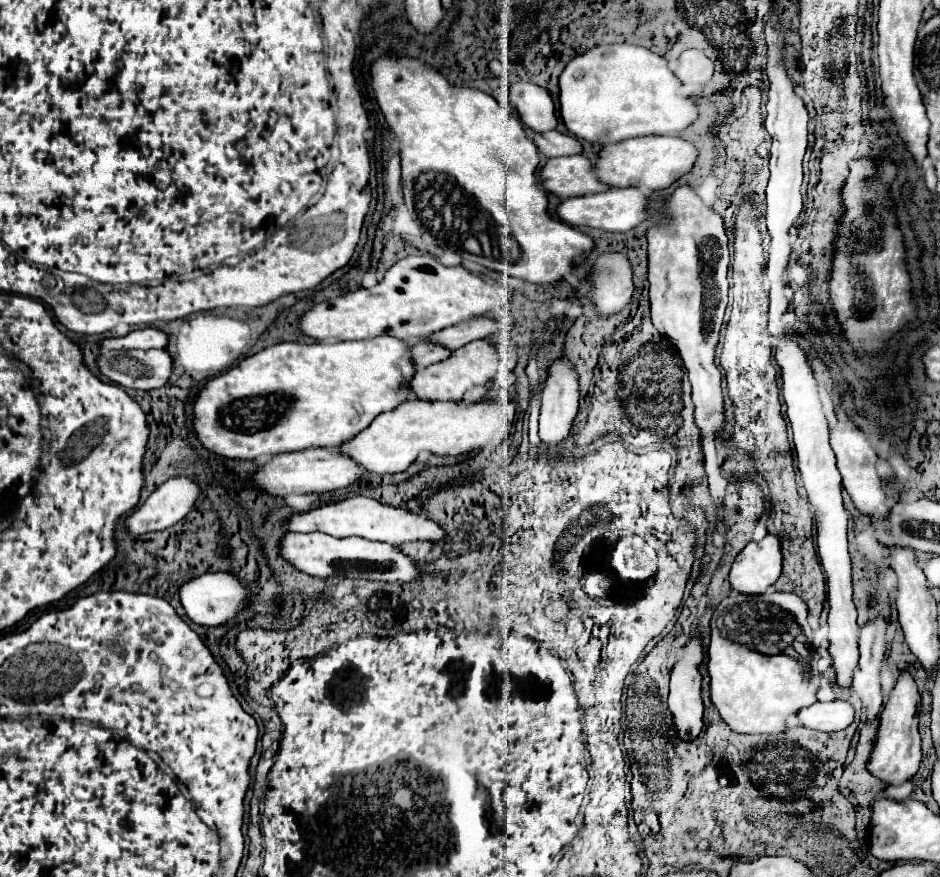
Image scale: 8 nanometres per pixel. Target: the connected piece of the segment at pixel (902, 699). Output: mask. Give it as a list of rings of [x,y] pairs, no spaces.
[[[903,671],[897,679],[897,685],[893,687],[893,691],[889,695],[889,701],[885,703],[885,707],[881,711],[877,741],[875,741],[871,759],[867,763],[869,773],[889,785],[899,785],[899,783],[911,779],[919,769],[919,763],[921,763],[921,737],[917,731],[919,705],[921,705],[921,693],[915,685],[915,679],[911,677],[911,673]]]

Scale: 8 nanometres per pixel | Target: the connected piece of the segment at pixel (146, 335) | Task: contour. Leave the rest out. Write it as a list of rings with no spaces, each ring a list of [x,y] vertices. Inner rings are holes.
[[[153,327],[131,331],[125,337],[101,341],[101,345],[107,349],[165,349],[167,343],[169,343],[169,335]]]

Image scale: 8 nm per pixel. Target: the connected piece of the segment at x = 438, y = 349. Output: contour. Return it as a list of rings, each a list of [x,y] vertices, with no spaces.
[[[417,343],[415,347],[411,347],[411,353],[413,353],[413,359],[415,359],[415,367],[427,367],[431,363],[437,363],[437,361],[443,361],[451,355],[451,349],[439,345],[439,343]]]

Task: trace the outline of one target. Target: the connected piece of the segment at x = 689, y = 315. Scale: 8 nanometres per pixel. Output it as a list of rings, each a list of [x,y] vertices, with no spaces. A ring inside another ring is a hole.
[[[687,185],[679,187],[667,199],[667,209],[673,215],[673,221],[665,227],[653,227],[647,231],[651,321],[681,355],[693,389],[695,423],[699,427],[699,435],[719,435],[725,429],[725,409],[721,391],[723,375],[715,365],[715,347],[719,343],[729,293],[727,235],[721,215],[709,209]]]

